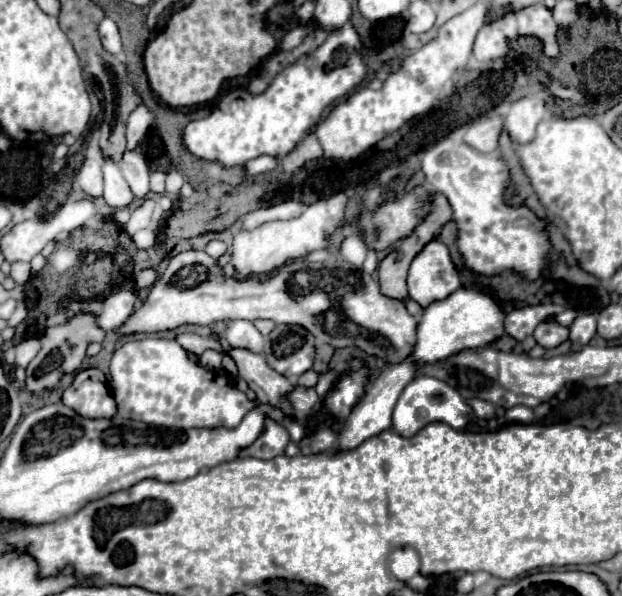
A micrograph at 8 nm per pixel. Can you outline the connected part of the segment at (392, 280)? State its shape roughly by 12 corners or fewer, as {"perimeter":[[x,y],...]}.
{"perimeter":[[414,229],[390,251],[380,267],[386,297],[406,299],[406,275],[414,255],[436,237]]}

